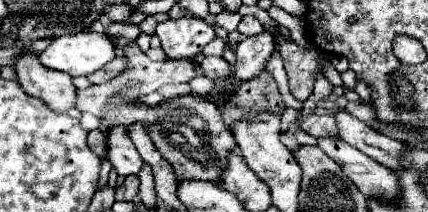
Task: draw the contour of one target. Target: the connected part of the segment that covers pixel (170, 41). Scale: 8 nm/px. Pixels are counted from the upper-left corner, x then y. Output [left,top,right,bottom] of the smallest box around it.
[155,18,215,60]

